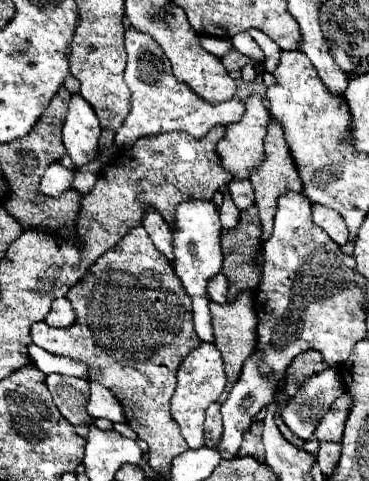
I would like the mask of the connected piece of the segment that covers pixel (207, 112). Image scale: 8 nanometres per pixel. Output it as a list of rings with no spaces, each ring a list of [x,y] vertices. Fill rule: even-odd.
[[[126,28],[126,52],[128,52],[128,64],[124,70],[124,80],[132,92],[130,96],[132,108],[122,128],[114,136],[114,144],[120,150],[128,150],[138,138],[166,134],[166,132],[186,132],[194,138],[204,138],[214,126],[218,124],[226,126],[242,118],[244,110],[240,98],[232,98],[220,104],[210,104],[200,96],[196,96],[190,88],[186,88],[186,84],[178,84],[178,80],[172,76],[168,58],[150,36],[136,32],[134,28]]]

